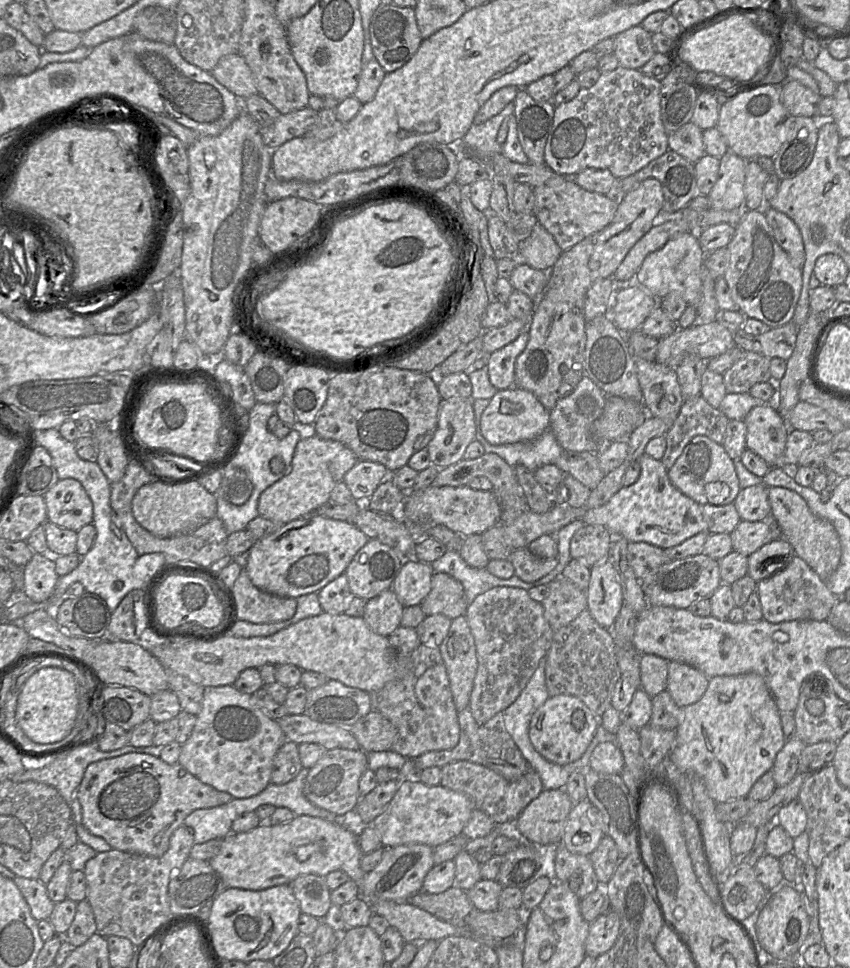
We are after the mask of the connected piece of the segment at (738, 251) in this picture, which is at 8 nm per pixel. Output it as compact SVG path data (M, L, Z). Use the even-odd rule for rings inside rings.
M763 209L746 211L735 225L734 235L726 248L729 262L723 277L740 311L770 328L792 322L802 290L802 271L791 263L775 240Z

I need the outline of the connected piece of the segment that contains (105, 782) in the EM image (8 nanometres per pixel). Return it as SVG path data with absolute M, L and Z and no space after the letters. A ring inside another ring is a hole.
M127 753L88 765L75 792L82 809L82 825L103 838L112 849L161 857L174 831L197 809L214 808L233 797L202 783L178 762L168 764L157 756Z

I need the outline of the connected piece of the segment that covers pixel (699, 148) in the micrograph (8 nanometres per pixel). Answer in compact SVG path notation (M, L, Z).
M688 122L675 132L668 134L668 148L695 164L706 154L702 132L703 130L697 125Z

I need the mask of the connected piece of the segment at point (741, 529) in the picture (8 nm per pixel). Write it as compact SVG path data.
M772 517L763 521L741 520L730 533L733 550L749 556L763 545L781 537L781 530Z

